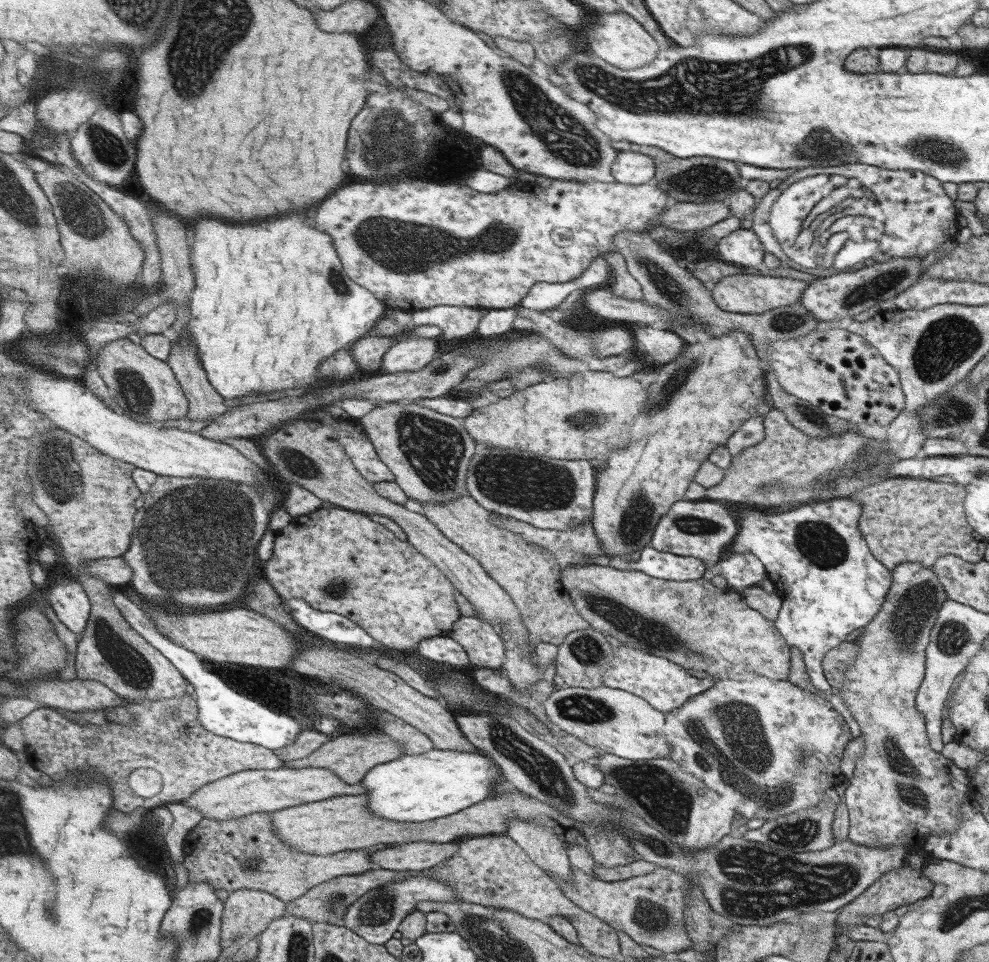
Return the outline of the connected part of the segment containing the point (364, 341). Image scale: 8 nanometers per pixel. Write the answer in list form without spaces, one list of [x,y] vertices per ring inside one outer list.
[[[363,336],[351,350],[349,354],[353,360],[359,362],[361,372],[375,372],[381,368],[383,354],[391,348],[391,342],[395,338],[375,338],[375,336]]]

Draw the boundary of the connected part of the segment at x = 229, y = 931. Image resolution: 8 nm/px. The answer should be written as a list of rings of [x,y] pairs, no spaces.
[[[257,888],[233,890],[225,902],[223,940],[231,942],[245,932],[261,936],[275,918],[285,916],[287,908],[287,902],[275,894]]]

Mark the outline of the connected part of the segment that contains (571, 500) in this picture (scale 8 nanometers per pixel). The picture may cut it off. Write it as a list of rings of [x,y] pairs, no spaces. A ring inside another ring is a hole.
[[[483,448],[471,458],[467,492],[487,512],[535,528],[569,530],[593,518],[593,470],[585,460],[555,460],[517,448]]]

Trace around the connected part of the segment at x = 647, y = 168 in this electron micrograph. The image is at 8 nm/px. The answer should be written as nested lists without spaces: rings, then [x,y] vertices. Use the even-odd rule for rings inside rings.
[[[621,148],[619,156],[613,160],[611,174],[619,184],[645,184],[655,176],[655,162],[651,156],[627,152]]]

